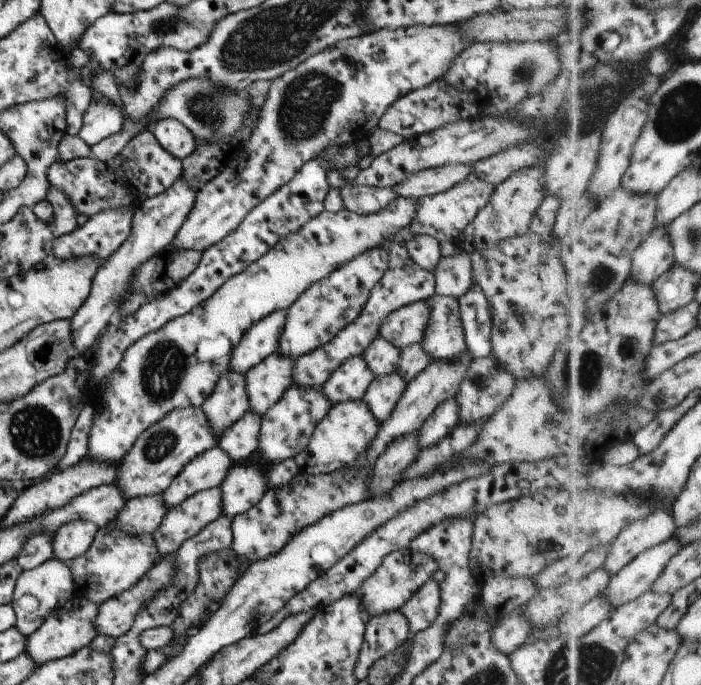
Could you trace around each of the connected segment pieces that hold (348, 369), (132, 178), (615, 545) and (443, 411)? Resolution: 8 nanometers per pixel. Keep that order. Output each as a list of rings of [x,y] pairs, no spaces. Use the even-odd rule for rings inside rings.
[[[352,356],[330,374],[321,392],[332,405],[358,401],[374,380],[362,356]]]
[[[151,129],[135,135],[108,165],[116,182],[122,184],[136,202],[164,193],[183,174],[182,162],[162,148]]]
[[[660,509],[649,518],[640,520],[628,526],[609,546],[609,554],[604,568],[612,576],[618,575],[625,570],[634,560],[637,560],[643,553],[670,541],[679,532],[677,521],[674,519],[672,511]]]
[[[454,397],[440,404],[418,430],[418,448],[424,450],[428,446],[436,446],[458,426],[459,420],[460,406],[455,402]]]

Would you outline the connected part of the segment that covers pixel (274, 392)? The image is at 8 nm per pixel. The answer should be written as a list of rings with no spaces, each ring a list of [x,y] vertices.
[[[274,352],[246,374],[245,390],[250,410],[254,414],[264,415],[293,384],[294,361]]]

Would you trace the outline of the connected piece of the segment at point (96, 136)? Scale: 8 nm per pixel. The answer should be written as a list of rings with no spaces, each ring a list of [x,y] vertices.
[[[108,98],[94,101],[83,117],[80,138],[91,148],[108,136],[117,134],[123,126],[124,108],[117,108]]]

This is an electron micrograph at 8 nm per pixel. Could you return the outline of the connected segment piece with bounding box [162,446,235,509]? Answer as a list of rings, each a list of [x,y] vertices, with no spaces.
[[[219,446],[209,448],[191,460],[162,493],[168,509],[197,492],[219,487],[234,465]]]

